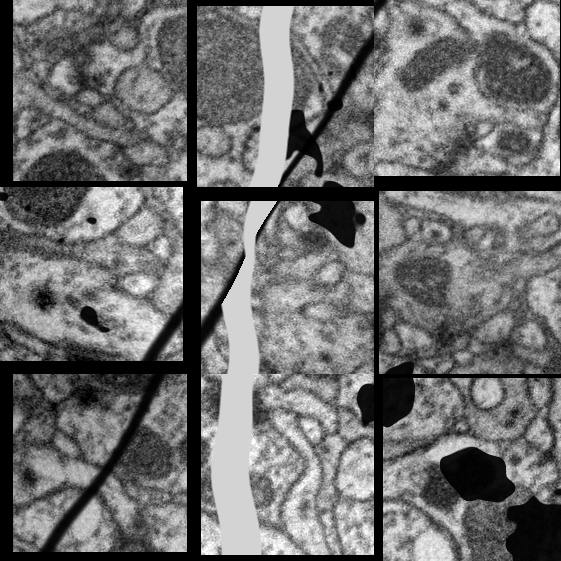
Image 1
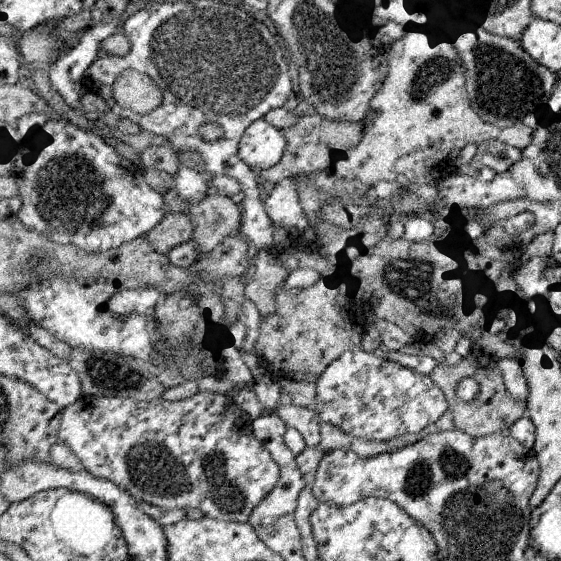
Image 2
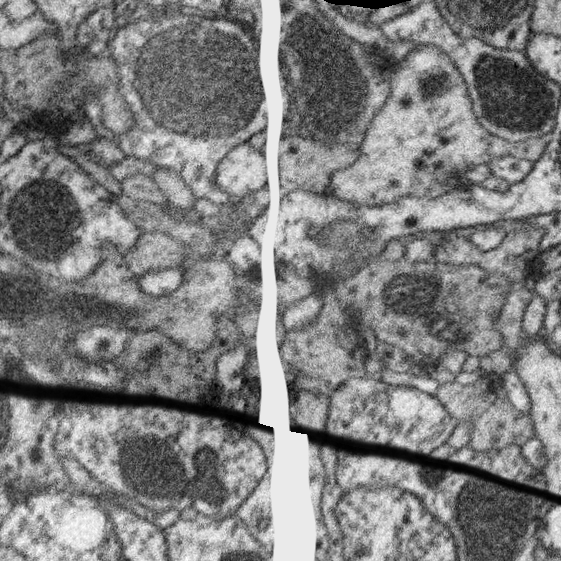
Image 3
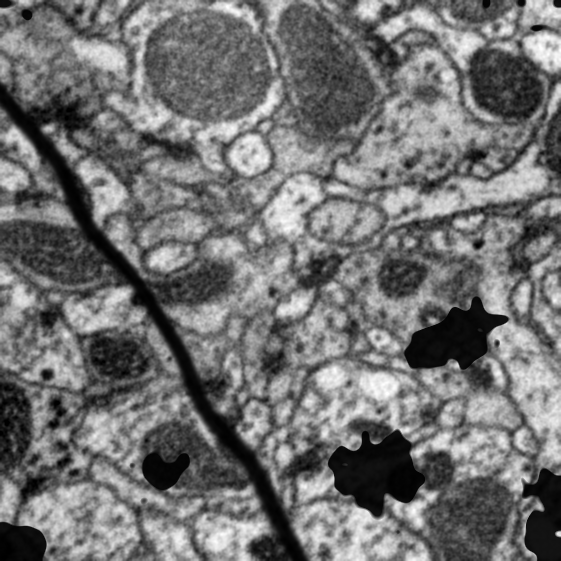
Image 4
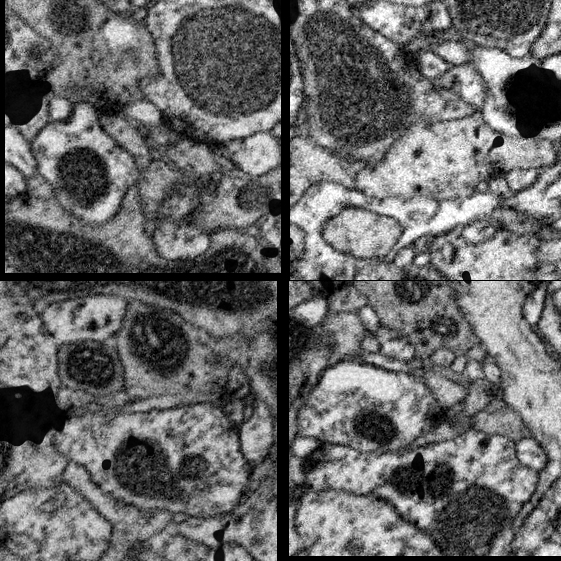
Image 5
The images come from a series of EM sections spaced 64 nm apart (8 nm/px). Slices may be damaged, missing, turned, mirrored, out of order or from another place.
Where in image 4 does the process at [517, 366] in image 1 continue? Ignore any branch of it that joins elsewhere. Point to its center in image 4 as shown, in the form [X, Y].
[485, 405]

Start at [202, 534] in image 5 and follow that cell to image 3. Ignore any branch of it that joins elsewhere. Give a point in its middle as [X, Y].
[263, 512]

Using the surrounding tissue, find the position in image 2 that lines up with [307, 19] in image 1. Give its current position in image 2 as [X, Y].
[273, 5]

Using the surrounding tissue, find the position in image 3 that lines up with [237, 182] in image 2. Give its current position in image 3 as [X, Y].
[219, 208]

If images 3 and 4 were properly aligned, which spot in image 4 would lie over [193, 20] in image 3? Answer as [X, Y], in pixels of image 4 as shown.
[205, 6]

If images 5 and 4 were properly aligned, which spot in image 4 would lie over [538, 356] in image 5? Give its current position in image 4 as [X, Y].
[530, 342]

